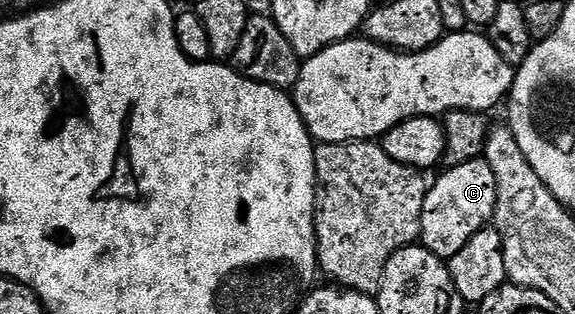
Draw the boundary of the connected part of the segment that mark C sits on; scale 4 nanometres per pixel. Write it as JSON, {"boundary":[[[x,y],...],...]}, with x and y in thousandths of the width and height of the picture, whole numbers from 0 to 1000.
{"boundary":[[[833,506],[784,525],[763,557],[741,605],[734,675],[734,748],[730,777],[751,812],[779,825],[828,748],[828,736],[847,726],[859,701],[866,599],[856,532]]]}

